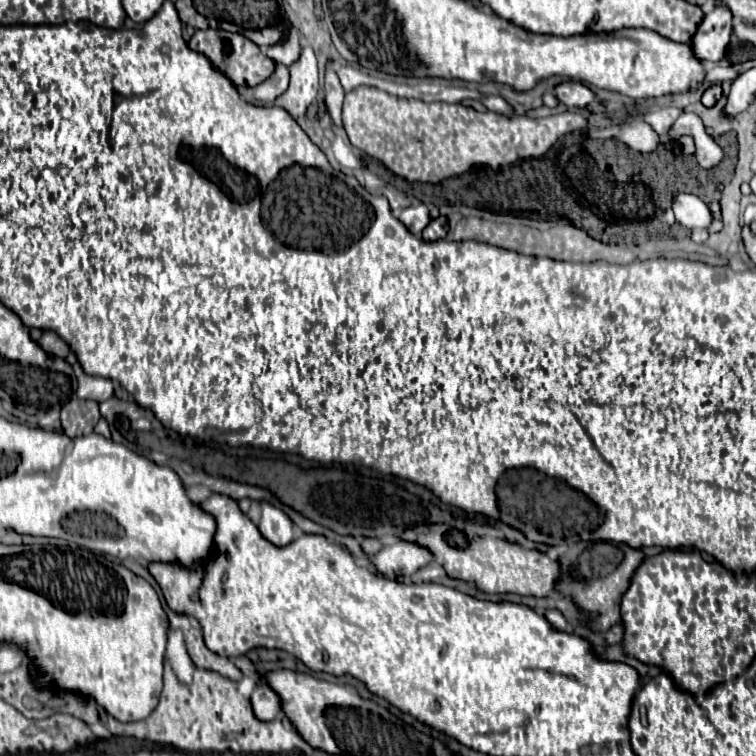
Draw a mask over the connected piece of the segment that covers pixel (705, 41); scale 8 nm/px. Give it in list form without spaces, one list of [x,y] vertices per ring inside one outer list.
[[[718,5],[712,13],[704,17],[696,37],[692,39],[692,49],[702,61],[722,61],[728,55],[732,37],[732,13],[726,5]]]

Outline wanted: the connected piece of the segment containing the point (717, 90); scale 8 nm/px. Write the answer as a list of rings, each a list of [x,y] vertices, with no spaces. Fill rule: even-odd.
[[[714,83],[714,85],[710,85],[706,91],[704,91],[704,95],[702,95],[702,103],[706,105],[706,107],[712,107],[712,105],[716,105],[716,101],[722,97],[722,87],[720,87],[720,83]]]

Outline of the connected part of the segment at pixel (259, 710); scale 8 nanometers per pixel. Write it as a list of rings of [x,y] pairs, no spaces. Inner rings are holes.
[[[258,683],[252,697],[252,707],[256,717],[260,717],[260,721],[272,721],[282,713],[282,701],[278,697],[278,693],[268,685],[268,683]]]

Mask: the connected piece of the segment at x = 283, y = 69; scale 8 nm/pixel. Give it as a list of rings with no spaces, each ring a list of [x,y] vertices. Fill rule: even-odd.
[[[276,65],[274,73],[272,73],[266,81],[262,81],[260,85],[254,87],[256,99],[270,103],[270,101],[274,101],[280,93],[284,93],[286,87],[288,87],[288,67],[286,67],[286,65]]]

